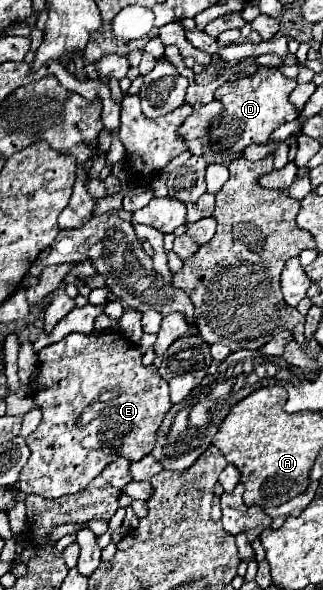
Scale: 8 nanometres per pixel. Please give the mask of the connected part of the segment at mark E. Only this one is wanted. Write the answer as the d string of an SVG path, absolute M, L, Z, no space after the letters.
M72 333L58 343L44 347L38 357L40 371L30 383L30 393L34 395L34 403L42 409L42 421L26 439L32 455L19 475L18 489L22 493L34 493L48 499L72 495L82 491L94 477L102 473L106 465L116 461L116 457L140 461L154 449L158 429L172 403L168 397L168 383L154 367L142 365L138 347L112 333Z

